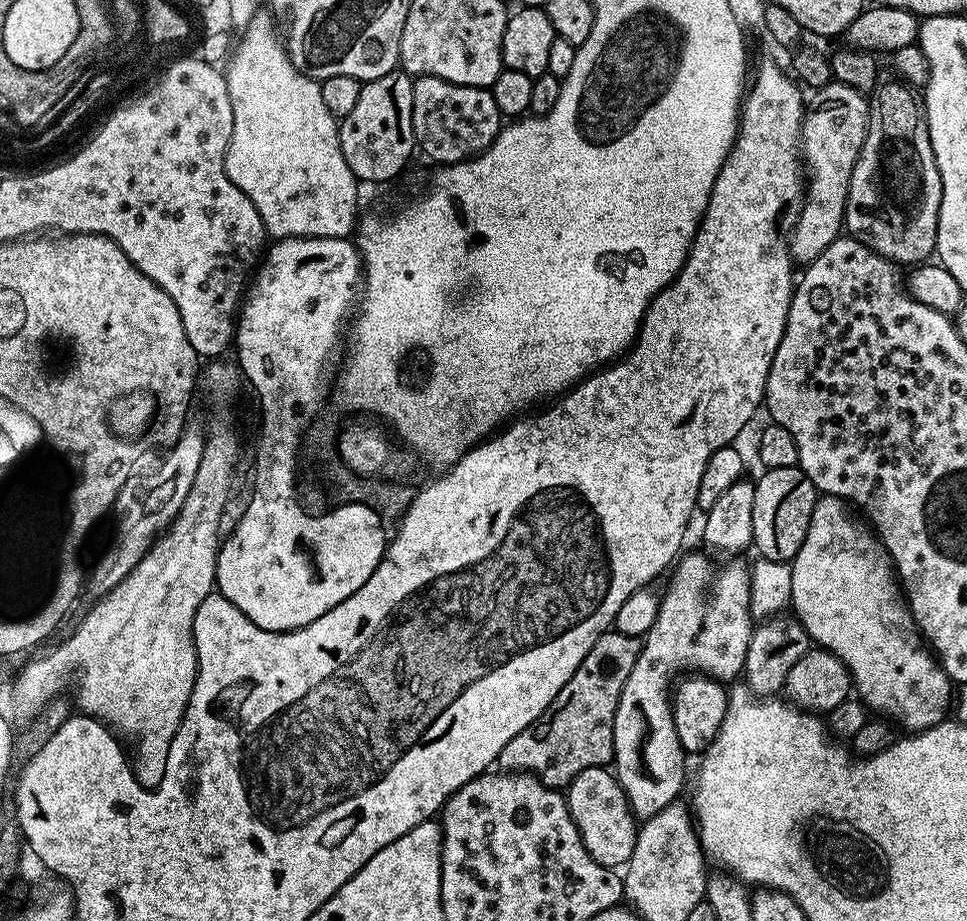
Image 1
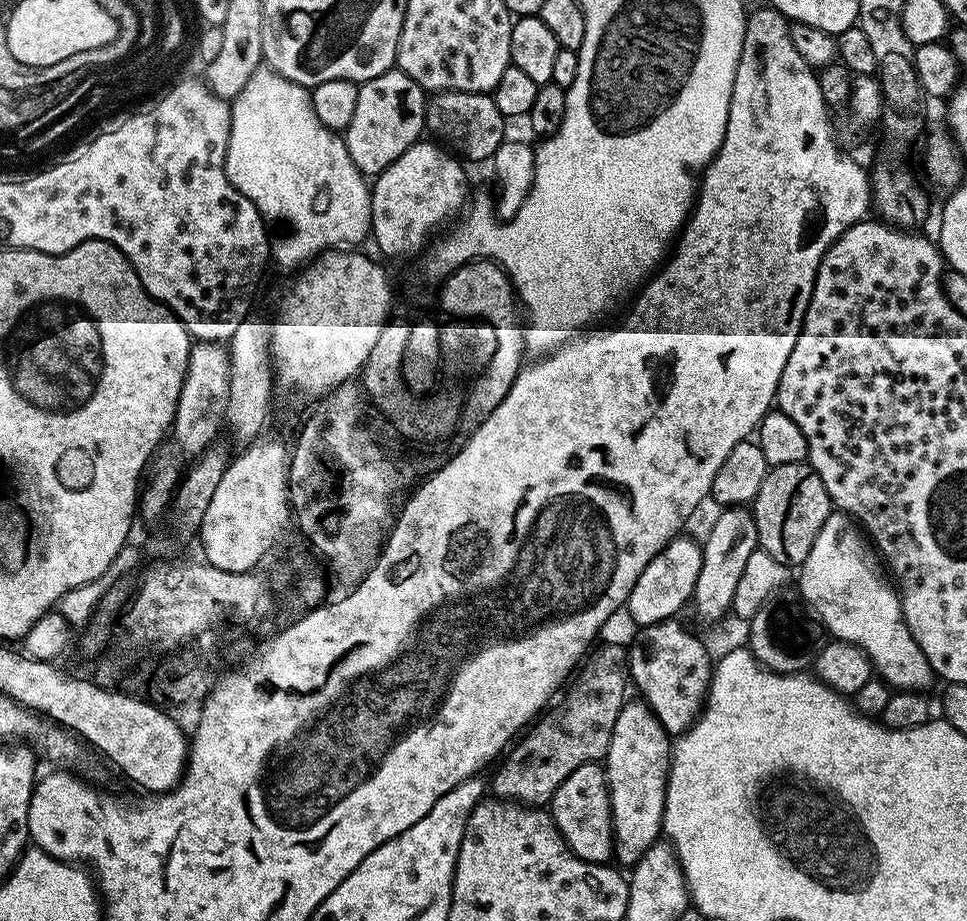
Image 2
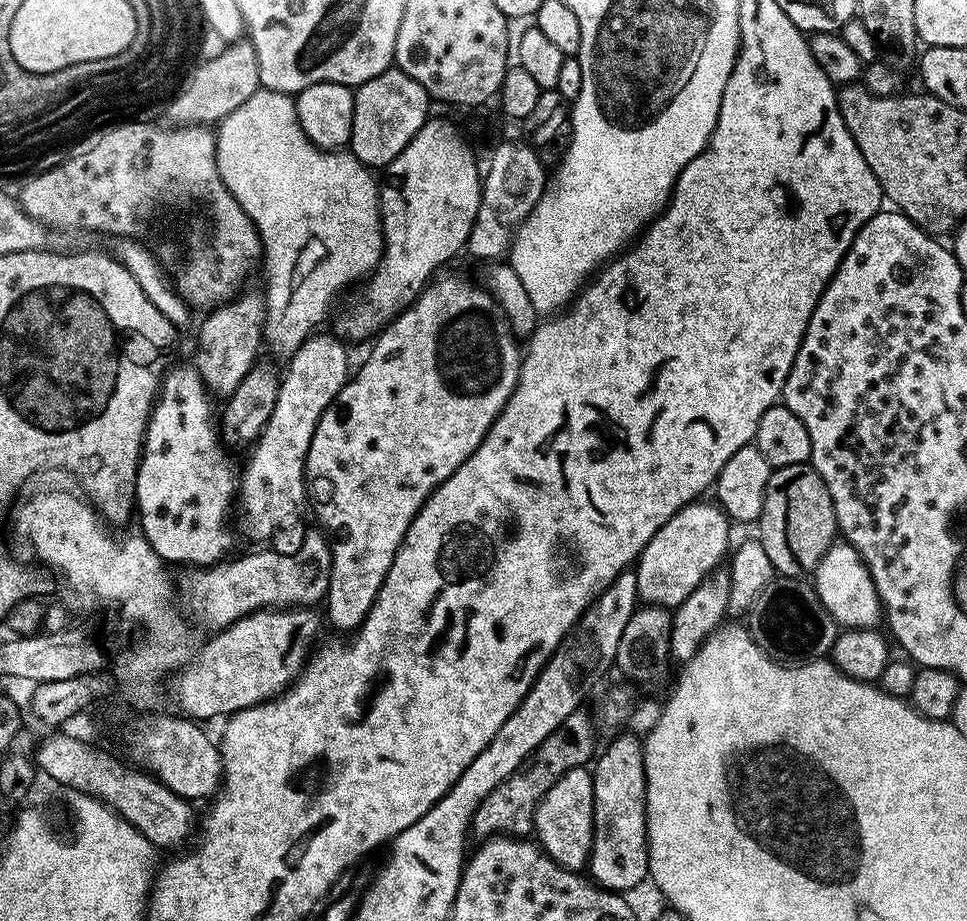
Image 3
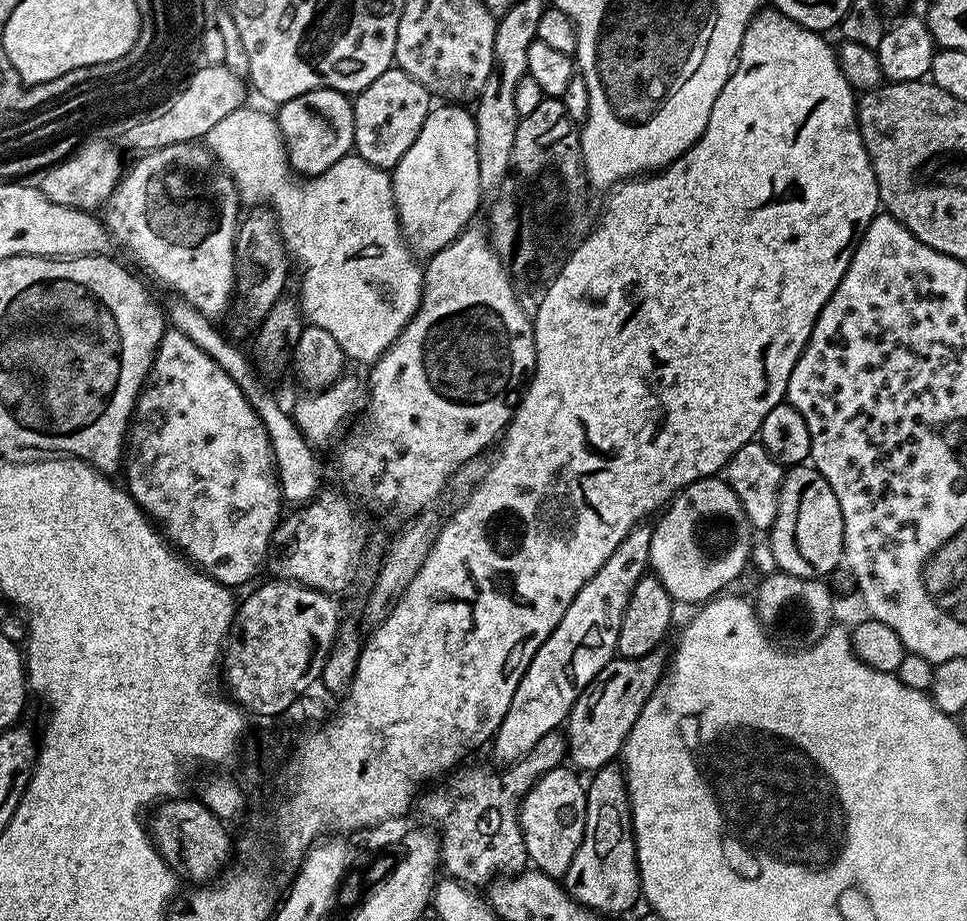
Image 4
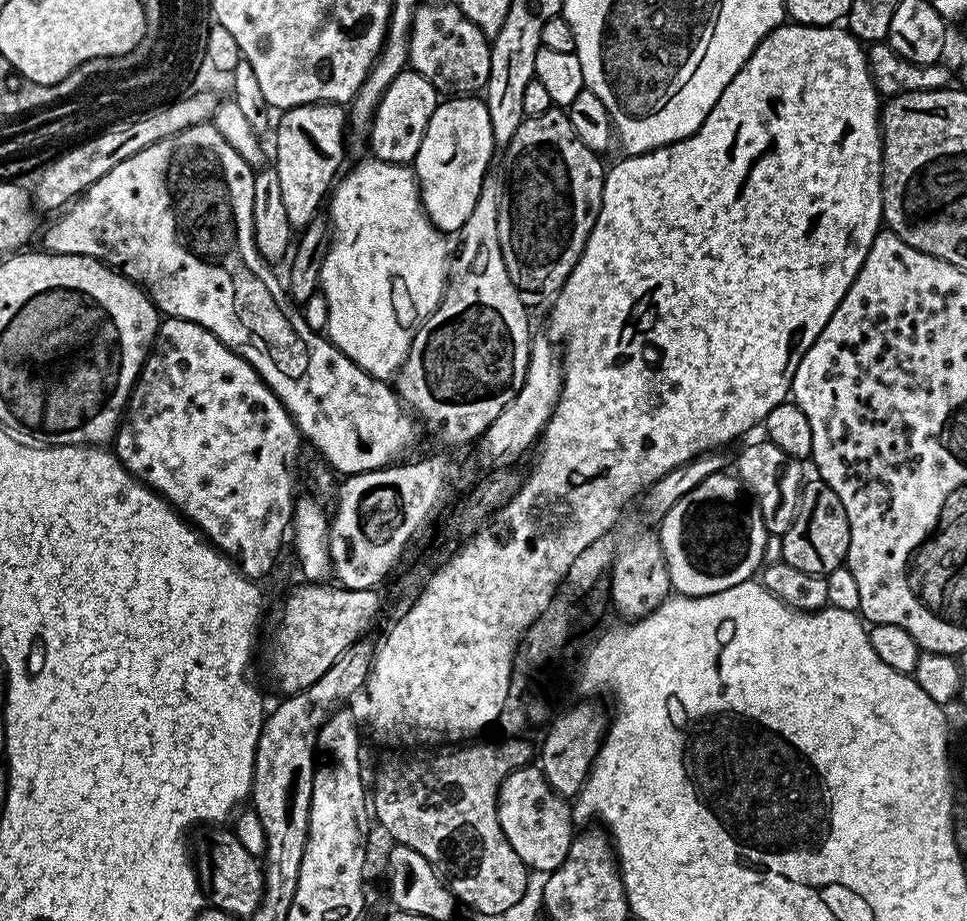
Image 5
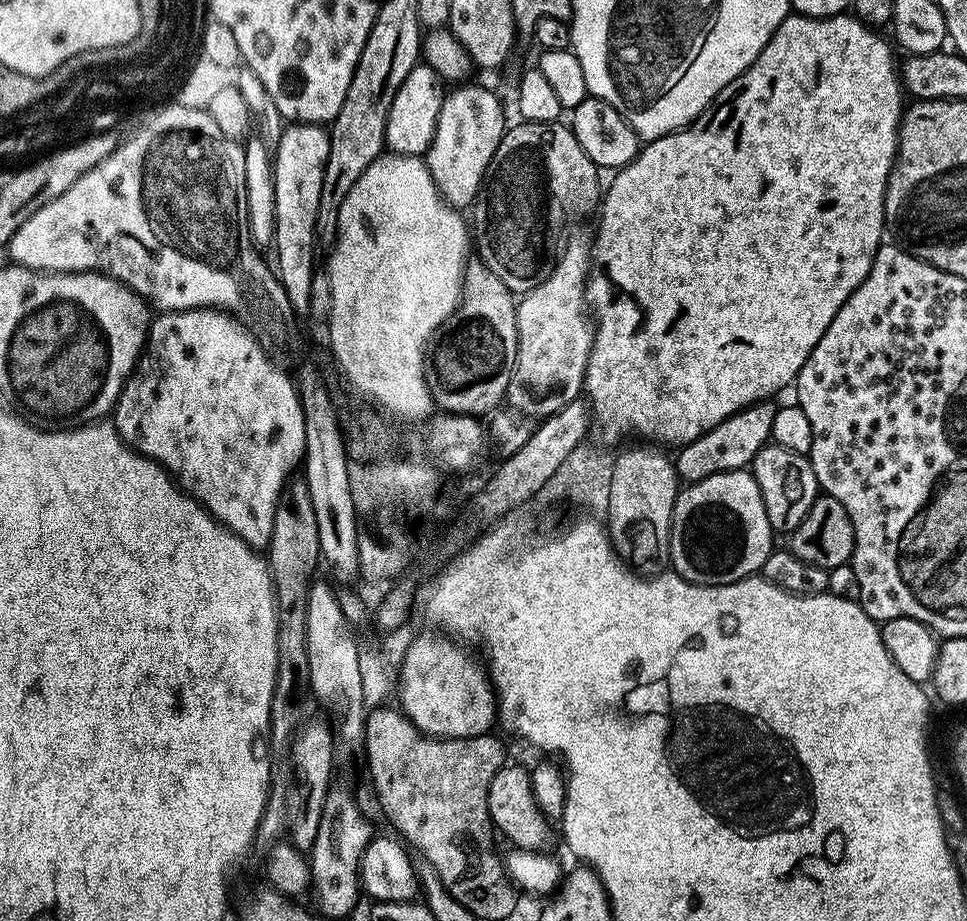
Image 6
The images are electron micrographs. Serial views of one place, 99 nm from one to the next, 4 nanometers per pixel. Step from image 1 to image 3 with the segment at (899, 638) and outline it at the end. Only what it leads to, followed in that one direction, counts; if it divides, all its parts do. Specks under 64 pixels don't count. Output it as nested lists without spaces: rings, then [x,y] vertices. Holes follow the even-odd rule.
[[[833,542],[818,562],[814,587],[822,606],[844,628],[876,628],[882,620],[882,605],[866,562],[847,542]]]

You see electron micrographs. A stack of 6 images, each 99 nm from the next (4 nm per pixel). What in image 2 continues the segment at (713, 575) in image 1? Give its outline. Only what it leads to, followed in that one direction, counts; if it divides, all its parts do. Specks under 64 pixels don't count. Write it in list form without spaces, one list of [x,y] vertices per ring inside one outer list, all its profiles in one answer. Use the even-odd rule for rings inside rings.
[[[625,703],[618,714],[618,722],[614,722],[614,734],[610,738],[610,746],[606,757],[608,773],[608,793],[612,803],[612,846],[614,860],[617,865],[633,866],[657,843],[662,836],[664,807],[666,806],[666,786],[668,785],[668,765],[670,763],[670,737],[658,722],[658,718],[647,703]]]

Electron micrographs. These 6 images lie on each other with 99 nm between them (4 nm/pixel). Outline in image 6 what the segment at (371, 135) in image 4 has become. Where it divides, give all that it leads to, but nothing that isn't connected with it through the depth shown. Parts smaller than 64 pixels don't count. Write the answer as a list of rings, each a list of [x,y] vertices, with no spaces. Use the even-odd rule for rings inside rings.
[[[417,63],[398,88],[386,118],[385,145],[389,153],[398,156],[423,157],[434,142],[438,114],[446,95],[446,82],[431,66]]]

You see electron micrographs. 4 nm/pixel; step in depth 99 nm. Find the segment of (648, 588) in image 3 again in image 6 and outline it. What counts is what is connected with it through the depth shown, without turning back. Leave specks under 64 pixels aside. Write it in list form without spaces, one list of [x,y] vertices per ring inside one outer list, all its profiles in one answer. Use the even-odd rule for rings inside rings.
[[[737,470],[734,472],[719,472],[713,476],[707,476],[701,480],[689,483],[681,487],[676,494],[676,505],[672,511],[672,538],[670,541],[670,564],[682,578],[686,578],[695,584],[729,584],[735,580],[741,580],[747,576],[755,576],[761,571],[766,558],[774,551],[774,533],[770,526],[770,518],[766,518],[766,506],[762,502],[762,490],[758,490],[758,482],[752,477],[751,471]]]

